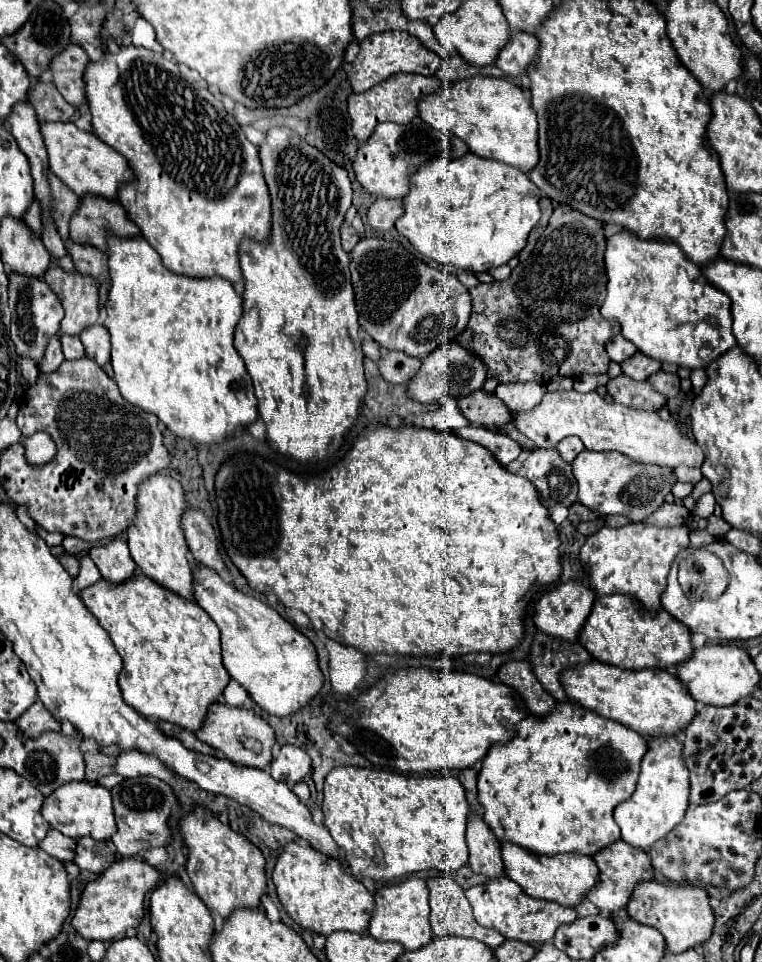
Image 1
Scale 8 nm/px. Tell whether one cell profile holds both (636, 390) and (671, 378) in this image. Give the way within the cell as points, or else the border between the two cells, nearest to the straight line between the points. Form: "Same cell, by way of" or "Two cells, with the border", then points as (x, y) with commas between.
Two cells, with the border (647, 380), (659, 393), (661, 393), (661, 395), (664, 395), (670, 402)

